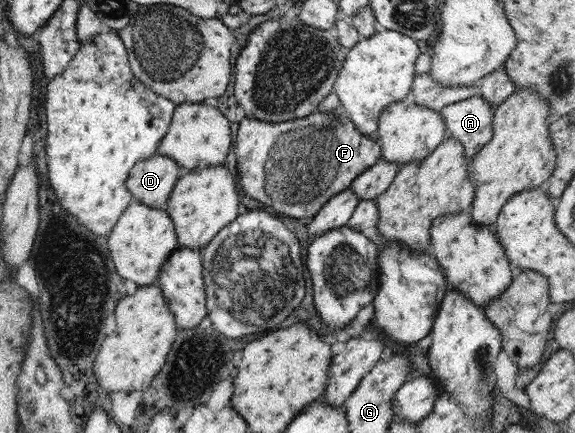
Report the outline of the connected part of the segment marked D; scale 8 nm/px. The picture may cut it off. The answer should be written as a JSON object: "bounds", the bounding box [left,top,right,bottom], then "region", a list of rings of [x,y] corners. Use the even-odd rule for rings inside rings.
{"bounds":[125,153,178,209],"region":[[[154,153],[133,165],[125,187],[137,201],[148,208],[164,209],[178,179],[177,173],[177,162],[170,157]]]}

